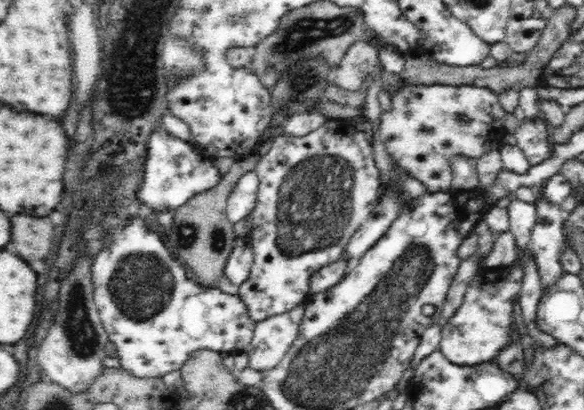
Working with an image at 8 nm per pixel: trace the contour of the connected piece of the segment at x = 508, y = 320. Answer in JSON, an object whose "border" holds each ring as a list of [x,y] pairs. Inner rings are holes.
{"border":[[[518,254],[517,258],[515,258],[515,262],[511,262],[511,265],[507,267],[501,267],[501,270],[497,268],[488,268],[480,272],[478,276],[472,278],[472,281],[469,283],[467,290],[465,291],[465,296],[462,302],[462,305],[459,307],[459,310],[449,319],[449,322],[445,325],[445,328],[442,328],[442,338],[439,344],[438,350],[447,357],[447,360],[451,363],[457,363],[459,366],[471,366],[476,365],[482,362],[492,361],[497,354],[499,354],[499,350],[502,350],[507,346],[507,342],[510,342],[512,327],[513,325],[513,300],[518,297],[519,290],[521,290],[521,281],[523,277],[522,272],[522,262],[518,262]]]}

